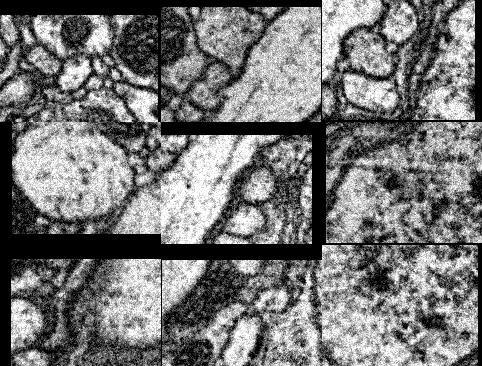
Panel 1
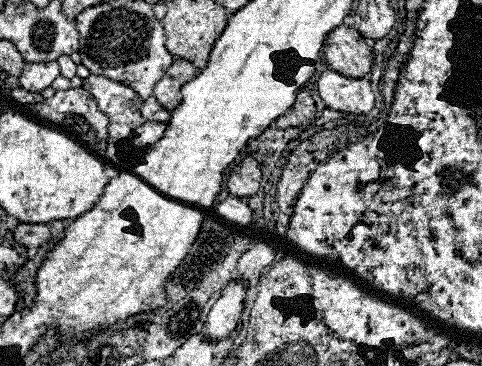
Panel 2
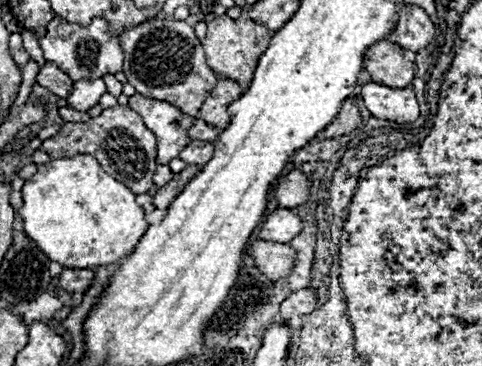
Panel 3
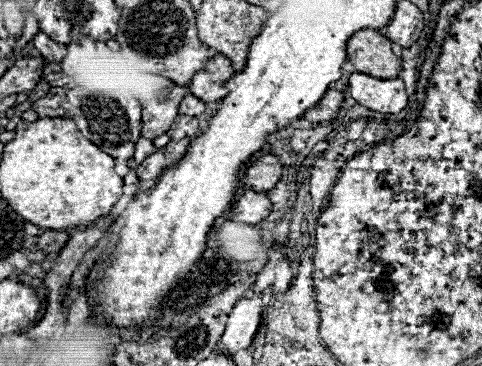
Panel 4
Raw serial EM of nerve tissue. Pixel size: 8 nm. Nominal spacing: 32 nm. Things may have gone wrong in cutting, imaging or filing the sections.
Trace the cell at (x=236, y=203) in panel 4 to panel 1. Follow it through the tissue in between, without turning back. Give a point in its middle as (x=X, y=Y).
(x=247, y=220)

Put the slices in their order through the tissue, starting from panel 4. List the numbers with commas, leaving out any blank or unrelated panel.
4, 1, 3, 2

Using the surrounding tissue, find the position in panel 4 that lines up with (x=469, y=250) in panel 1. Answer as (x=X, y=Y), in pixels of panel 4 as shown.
(x=473, y=249)

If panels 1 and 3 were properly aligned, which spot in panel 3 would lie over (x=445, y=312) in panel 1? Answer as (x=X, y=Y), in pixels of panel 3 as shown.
(x=479, y=312)

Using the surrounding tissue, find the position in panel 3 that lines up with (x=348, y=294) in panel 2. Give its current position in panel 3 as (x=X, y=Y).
(x=390, y=338)

